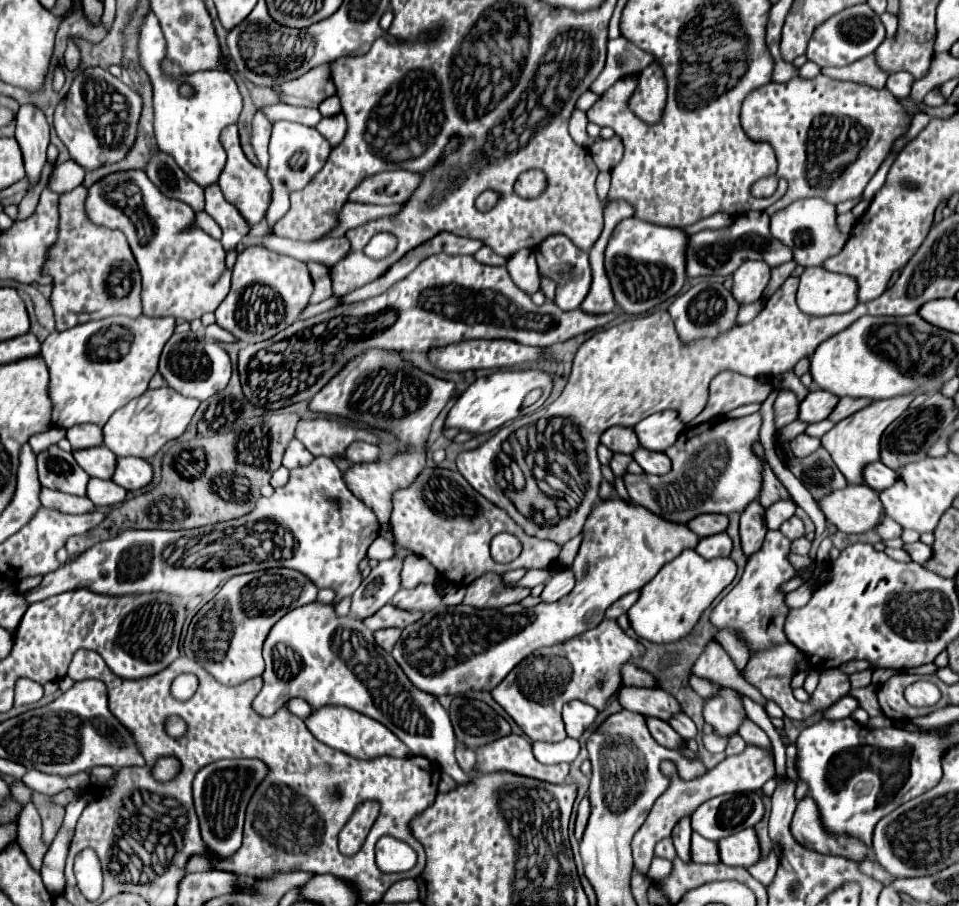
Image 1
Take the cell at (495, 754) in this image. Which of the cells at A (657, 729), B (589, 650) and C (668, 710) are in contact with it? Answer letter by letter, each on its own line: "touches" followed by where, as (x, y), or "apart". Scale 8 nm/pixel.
A: apart
B: touches (528, 738)
C: apart

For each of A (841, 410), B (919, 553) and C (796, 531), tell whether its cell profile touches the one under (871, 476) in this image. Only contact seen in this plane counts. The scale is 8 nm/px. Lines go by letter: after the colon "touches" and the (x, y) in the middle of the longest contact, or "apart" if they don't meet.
A: apart
B: apart
C: apart

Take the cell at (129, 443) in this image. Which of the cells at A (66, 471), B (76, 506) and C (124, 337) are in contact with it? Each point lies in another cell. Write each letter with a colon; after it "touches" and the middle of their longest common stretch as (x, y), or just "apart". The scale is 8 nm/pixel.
A: apart
B: apart
C: touches (123, 406)

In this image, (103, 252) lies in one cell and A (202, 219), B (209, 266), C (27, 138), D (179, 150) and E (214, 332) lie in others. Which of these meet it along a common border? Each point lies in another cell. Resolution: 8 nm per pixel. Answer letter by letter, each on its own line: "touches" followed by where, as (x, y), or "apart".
A: apart
B: touches (127, 244)
C: apart
D: apart
E: apart

